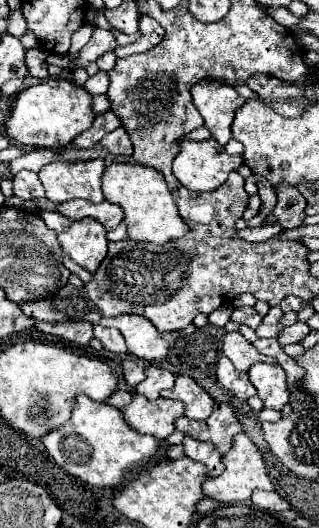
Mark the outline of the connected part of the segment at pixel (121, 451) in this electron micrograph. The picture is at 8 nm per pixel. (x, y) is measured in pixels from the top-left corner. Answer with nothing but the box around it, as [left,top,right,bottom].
[42,395,158,487]

